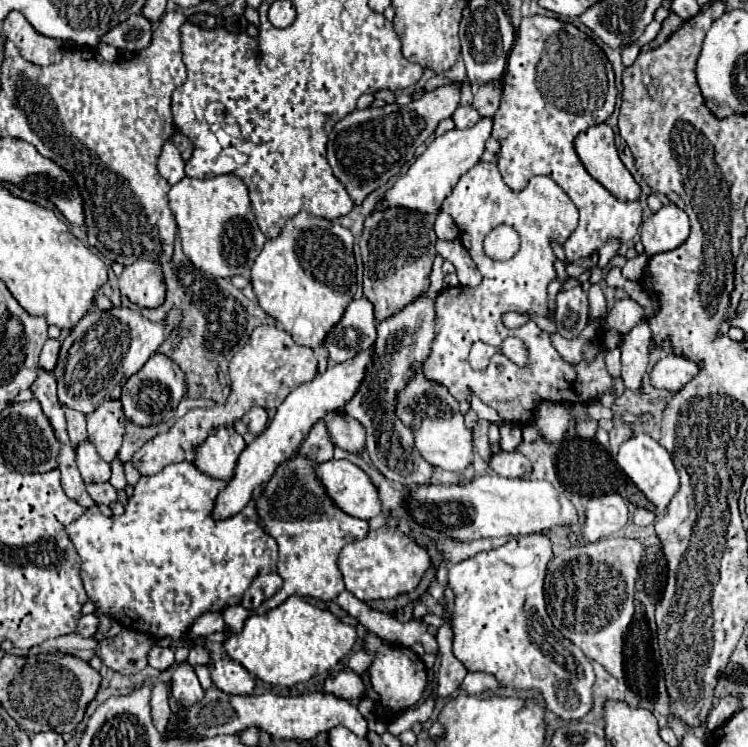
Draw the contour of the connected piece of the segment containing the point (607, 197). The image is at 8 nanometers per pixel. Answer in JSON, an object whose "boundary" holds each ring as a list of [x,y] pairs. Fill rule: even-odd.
{"boundary":[[[542,15],[524,17],[516,33],[514,49],[510,51],[508,57],[506,73],[502,77],[502,89],[504,95],[500,109],[494,115],[494,131],[492,131],[492,135],[502,145],[498,153],[498,169],[502,173],[502,179],[510,183],[514,191],[522,191],[524,183],[528,183],[532,175],[548,175],[564,191],[568,191],[568,197],[572,199],[572,203],[580,213],[580,221],[576,231],[564,243],[566,261],[574,263],[578,259],[592,257],[610,239],[618,239],[620,243],[632,241],[642,223],[642,207],[636,201],[618,201],[604,185],[592,179],[590,173],[580,163],[578,155],[574,153],[574,145],[572,145],[574,137],[580,131],[588,129],[590,125],[604,123],[612,115],[616,105],[618,93],[614,87],[614,71],[602,49],[582,31],[578,31],[574,25],[568,25],[568,21],[542,17]],[[568,101],[574,101],[576,107],[570,107]]]}

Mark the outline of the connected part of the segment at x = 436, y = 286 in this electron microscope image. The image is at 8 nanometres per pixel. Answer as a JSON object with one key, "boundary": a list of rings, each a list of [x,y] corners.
{"boundary":[[[438,255],[434,259],[434,267],[432,267],[432,273],[430,273],[430,287],[428,287],[430,297],[436,297],[444,289],[444,285],[442,285],[442,279],[444,279],[444,275],[442,275],[442,263],[444,263],[444,259]]]}

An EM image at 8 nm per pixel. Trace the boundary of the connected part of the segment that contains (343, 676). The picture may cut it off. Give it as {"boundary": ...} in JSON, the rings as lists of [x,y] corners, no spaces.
{"boundary":[[[342,669],[334,675],[330,675],[324,683],[324,689],[328,693],[334,693],[336,697],[342,699],[362,699],[366,695],[366,685],[358,673],[352,669]]]}

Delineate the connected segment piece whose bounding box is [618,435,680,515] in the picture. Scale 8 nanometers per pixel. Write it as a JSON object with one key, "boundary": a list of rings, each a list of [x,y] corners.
{"boundary":[[[636,435],[620,447],[618,465],[632,479],[632,483],[654,503],[654,507],[656,507],[654,513],[662,515],[680,487],[680,479],[678,479],[672,459],[670,459],[670,453],[666,453],[666,449],[658,441],[654,441],[650,435]]]}

